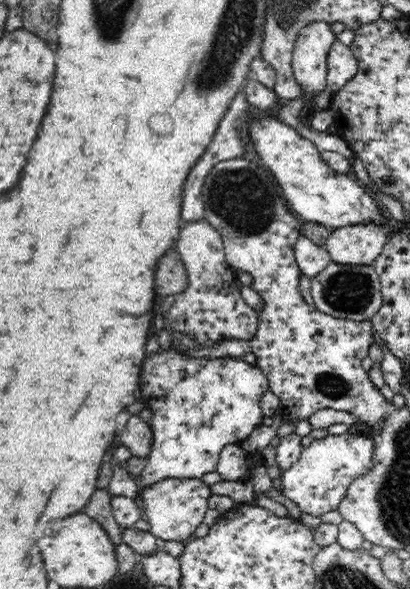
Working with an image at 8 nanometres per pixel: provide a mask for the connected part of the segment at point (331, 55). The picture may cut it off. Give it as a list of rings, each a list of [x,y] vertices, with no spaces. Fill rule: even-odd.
[[[339,39],[332,42],[328,50],[327,86],[333,93],[355,76],[358,71],[358,60],[349,45]]]

